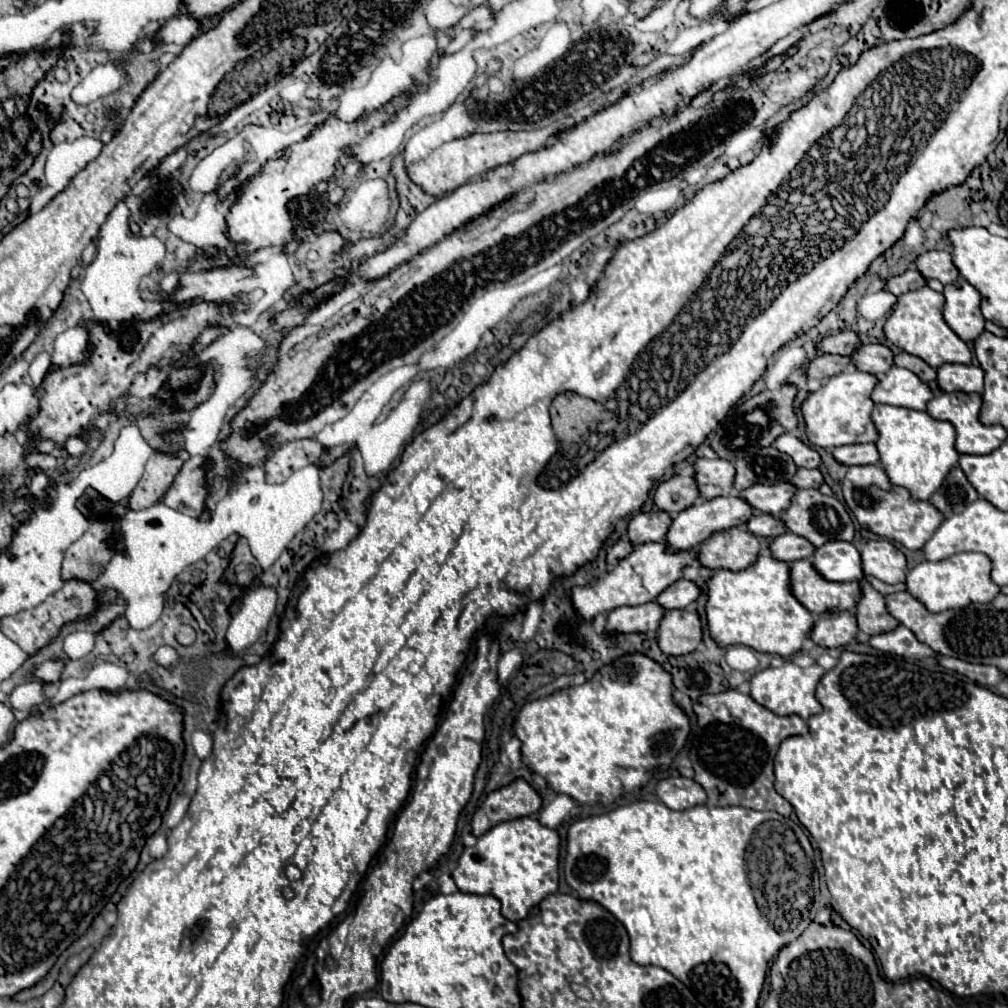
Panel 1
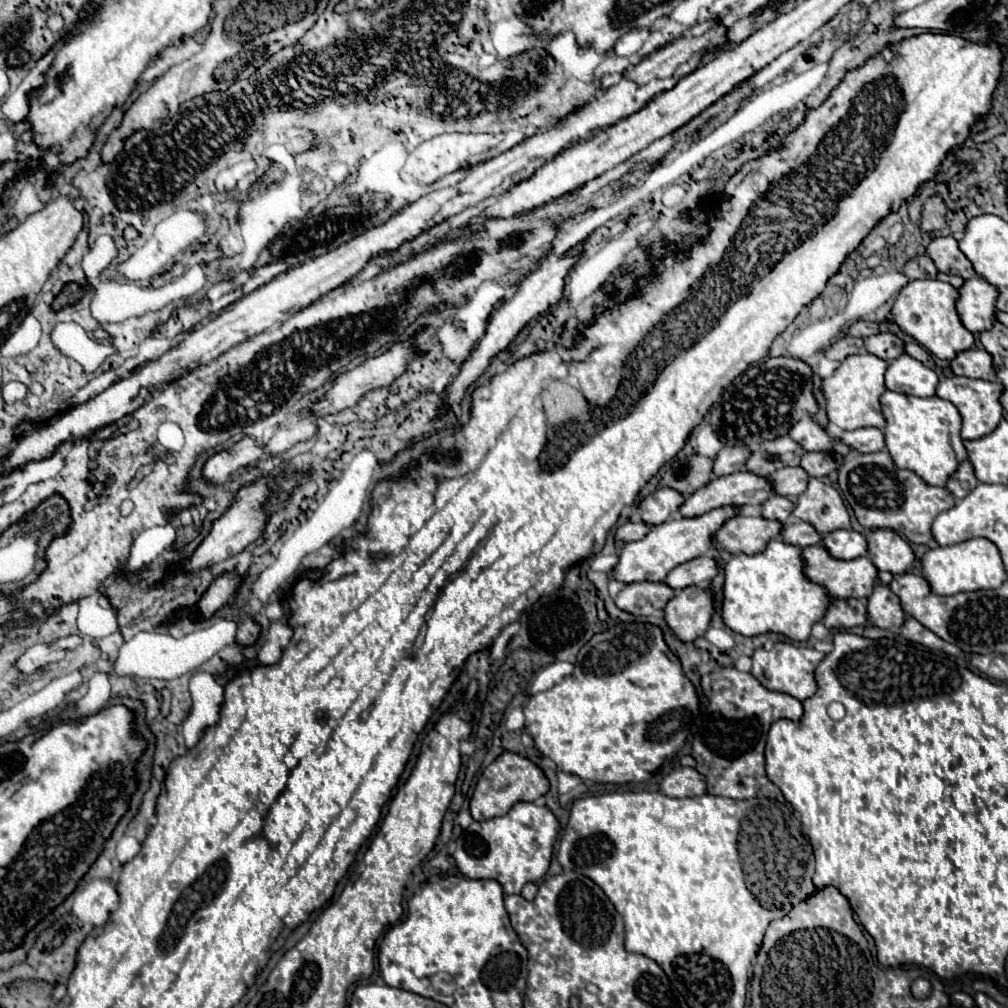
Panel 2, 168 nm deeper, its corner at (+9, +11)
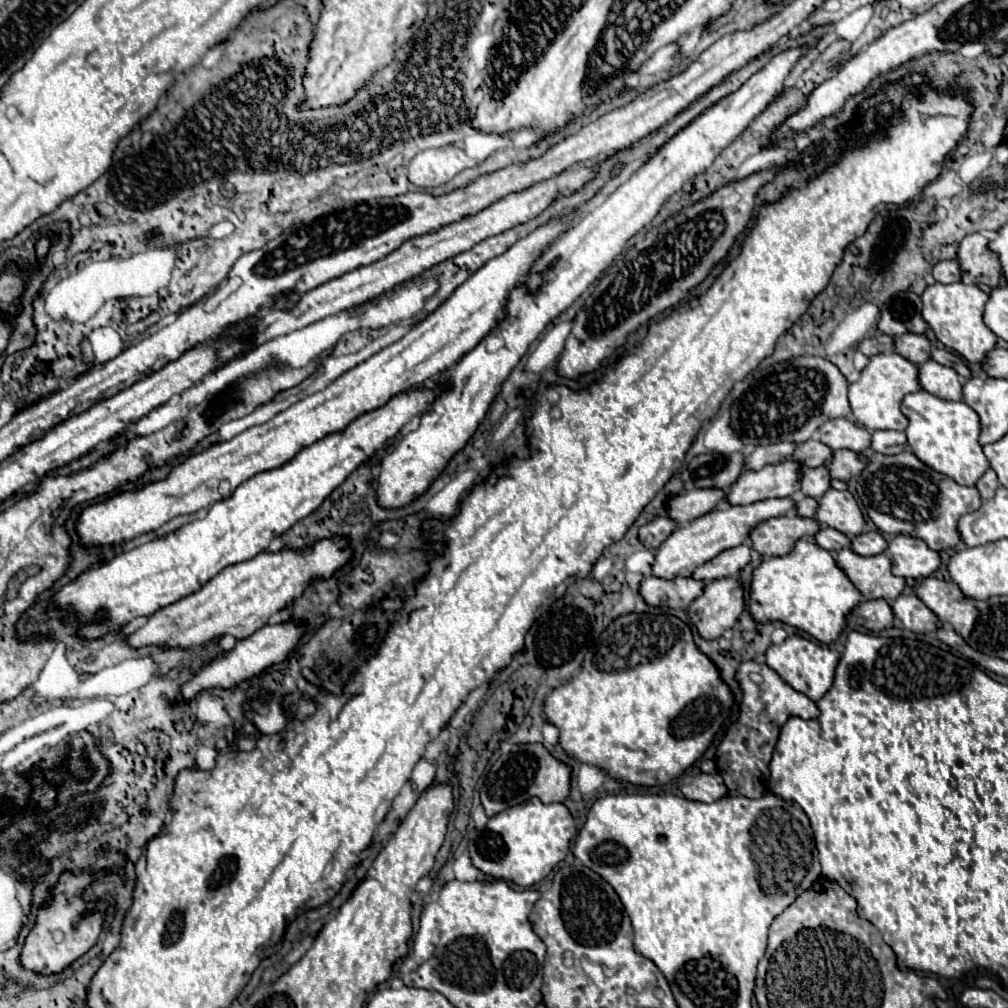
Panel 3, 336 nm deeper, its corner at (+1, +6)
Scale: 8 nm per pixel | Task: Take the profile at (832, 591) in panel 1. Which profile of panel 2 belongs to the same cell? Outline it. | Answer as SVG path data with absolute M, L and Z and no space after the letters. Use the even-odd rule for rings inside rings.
M808 546L804 548L804 560L806 576L816 584L826 586L832 598L868 598L878 580L878 568L868 556L860 556L854 560L838 560L830 556L830 552L824 546Z

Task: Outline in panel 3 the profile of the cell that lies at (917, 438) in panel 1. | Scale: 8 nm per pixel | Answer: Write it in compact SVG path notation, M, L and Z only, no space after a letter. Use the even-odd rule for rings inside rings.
M918 391L904 397L902 413L908 417L908 447L930 469L936 469L938 473L952 477L958 485L974 485L990 467L978 443L978 415L964 401L944 401L926 391Z

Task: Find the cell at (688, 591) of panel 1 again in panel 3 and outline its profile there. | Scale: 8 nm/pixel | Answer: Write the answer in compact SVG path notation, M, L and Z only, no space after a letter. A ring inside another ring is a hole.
M738 545L738 547L722 551L714 559L700 565L692 573L692 579L708 583L708 581L714 581L714 579L720 579L720 577L738 577L740 569L746 563L750 563L750 547L748 545Z

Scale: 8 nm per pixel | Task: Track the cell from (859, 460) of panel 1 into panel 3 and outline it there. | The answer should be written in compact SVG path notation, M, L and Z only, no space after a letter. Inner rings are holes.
M872 431L872 445L876 453L896 455L906 451L906 435L902 431Z

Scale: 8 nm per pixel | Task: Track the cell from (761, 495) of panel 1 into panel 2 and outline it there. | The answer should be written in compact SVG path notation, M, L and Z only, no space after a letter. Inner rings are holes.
M796 466L796 468L780 468L780 472L774 472L772 476L768 476L774 482L774 492L780 496L788 496L792 500L796 500L808 486L810 476L806 474L804 468Z

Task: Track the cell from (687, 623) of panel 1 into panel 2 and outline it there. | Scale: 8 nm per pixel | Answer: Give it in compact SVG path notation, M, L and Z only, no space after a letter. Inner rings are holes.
M688 586L676 592L676 596L666 604L666 622L674 630L674 634L692 642L710 626L714 614L714 594L710 588Z

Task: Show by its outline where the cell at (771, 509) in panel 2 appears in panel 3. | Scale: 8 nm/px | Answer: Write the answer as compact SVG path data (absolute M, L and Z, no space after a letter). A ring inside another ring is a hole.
M804 497L802 501L796 503L796 513L798 513L800 517L814 517L816 509L818 509L818 503L816 503L816 499L812 499L812 497Z

